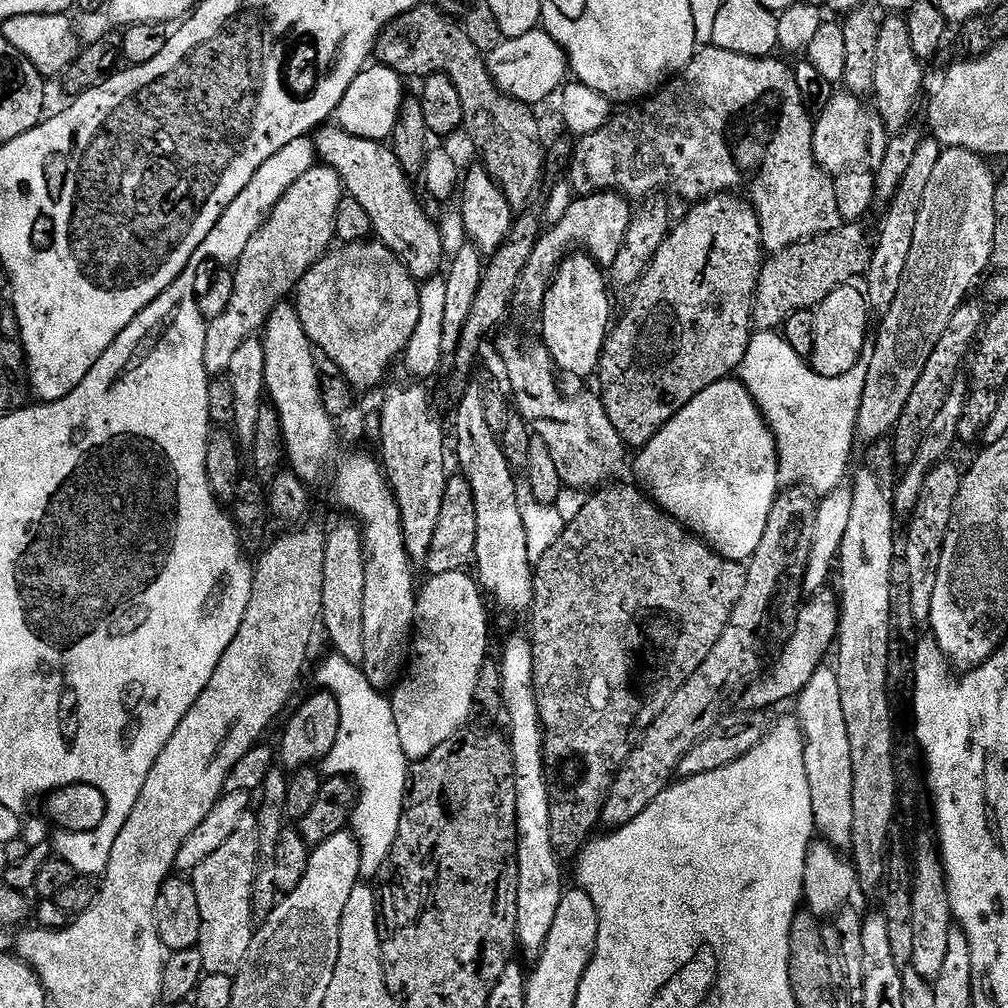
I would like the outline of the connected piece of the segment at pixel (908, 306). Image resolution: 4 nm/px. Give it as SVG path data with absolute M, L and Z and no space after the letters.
M944 148L927 183L926 194L923 195L922 208L918 213L918 222L914 231L914 242L910 249L909 261L902 275L898 296L894 299L888 313L882 316L884 325L880 333L875 333L876 349L867 357L866 390L862 390L862 406L856 419L856 434L861 441L875 442L883 440L896 427L898 418L902 418L902 409L914 391L918 378L922 378L922 370L926 370L926 362L930 362L930 354L934 354L934 346L938 346L942 334L946 334L946 326L950 326L950 318L954 318L954 310L969 299L972 287L980 280L984 271L989 271L994 250L994 194L997 177L992 177L992 168L985 157L979 156L965 148Z

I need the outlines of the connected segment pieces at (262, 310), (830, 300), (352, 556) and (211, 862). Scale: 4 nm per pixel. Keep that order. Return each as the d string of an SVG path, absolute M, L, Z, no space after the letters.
M313 166L310 170L306 170L306 174L302 174L302 178L298 178L298 182L294 182L286 190L286 194L282 194L278 206L274 206L274 210L269 214L268 221L248 239L246 250L242 250L240 259L234 265L230 306L226 306L226 310L222 314L218 314L218 318L207 321L204 365L209 377L220 378L227 373L233 355L237 353L237 349L240 349L242 343L255 337L263 329L264 325L268 323L272 309L287 297L284 295L287 292L289 295L299 284L301 278L322 257L328 255L333 247L332 242L334 243L337 239L335 218L338 214L339 204L345 196L346 193L343 184L340 183L340 176L333 168Z
M845 286L834 290L828 298L815 309L816 313L816 338L814 350L810 357L812 369L817 376L826 378L838 378L850 370L865 355L864 343L869 343L868 316L870 309L865 293L854 288L856 286Z
M344 518L332 529L327 529L322 566L322 632L328 635L334 652L346 658L346 662L363 665L366 634L364 611L366 610L366 570L364 569L364 537L355 519Z
M249 814L242 818L242 822L238 822L238 827L234 834L230 834L229 840L190 873L201 915L198 947L202 954L202 966L209 976L222 974L235 977L246 958L246 950L250 950L254 931L252 895L260 863L258 822L255 815Z

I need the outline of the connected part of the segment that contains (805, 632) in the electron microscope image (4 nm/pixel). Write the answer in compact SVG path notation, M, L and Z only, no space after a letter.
M821 590L809 595L803 601L800 613L794 626L794 634L779 649L776 665L756 677L739 693L739 707L745 712L764 712L775 704L795 701L801 690L814 678L814 674L825 663L824 655L833 651L840 635L841 601L829 590Z

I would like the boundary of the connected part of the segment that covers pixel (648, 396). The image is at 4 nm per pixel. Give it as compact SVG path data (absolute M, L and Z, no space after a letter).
M717 192L715 196L693 203L689 208L692 209L685 214L684 221L681 224L679 221L662 242L658 254L652 259L652 265L648 267L648 273L642 277L639 284L635 285L634 291L631 293L631 295L633 294L632 301L629 302L624 317L620 322L618 320L611 329L608 339L604 341L604 353L600 355L599 395L604 401L604 409L610 422L614 422L614 430L618 430L625 445L632 450L639 450L651 442L654 434L658 434L658 430L662 430L662 426L666 426L666 422L670 422L670 418L674 418L674 414L678 414L678 410L682 410L694 398L698 398L698 394L702 394L702 390L714 386L720 380L729 379L739 369L742 358L750 355L750 345L754 335L752 312L755 310L760 271L766 261L762 226L759 225L756 210L743 195L731 192Z

